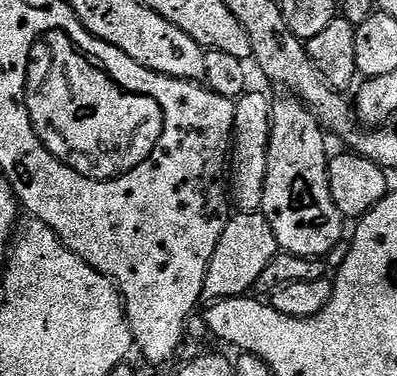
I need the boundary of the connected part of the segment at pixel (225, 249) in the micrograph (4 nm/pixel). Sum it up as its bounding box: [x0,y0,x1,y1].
[203,213,279,301]

